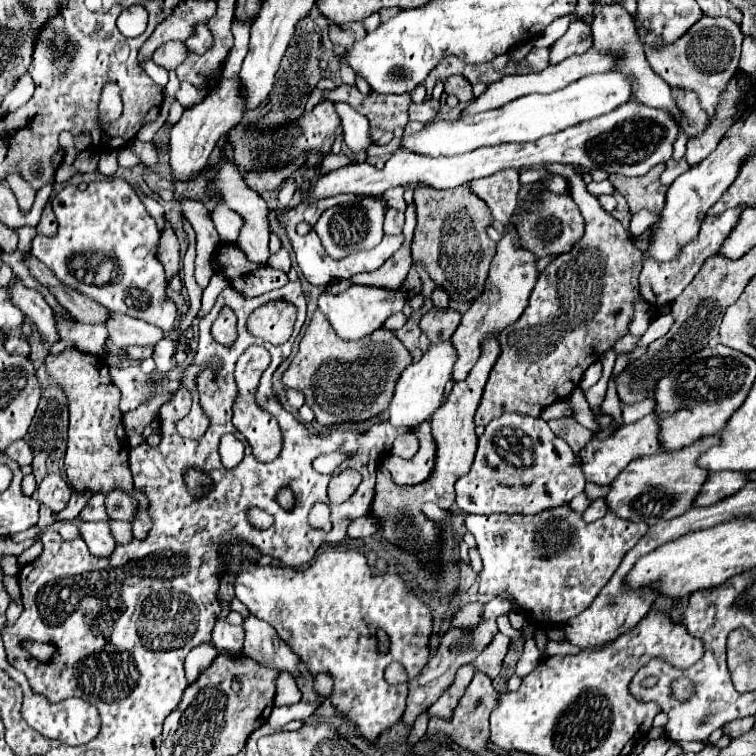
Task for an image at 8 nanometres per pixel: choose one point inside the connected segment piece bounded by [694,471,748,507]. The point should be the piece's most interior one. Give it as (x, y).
(724, 484)

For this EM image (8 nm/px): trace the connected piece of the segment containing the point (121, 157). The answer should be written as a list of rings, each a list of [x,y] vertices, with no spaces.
[[[122,147],[120,151],[118,151],[118,165],[120,167],[134,167],[134,165],[138,165],[140,163],[140,159],[128,149],[128,147]]]

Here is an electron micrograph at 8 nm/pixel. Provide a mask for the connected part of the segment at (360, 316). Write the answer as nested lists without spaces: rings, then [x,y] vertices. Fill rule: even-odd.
[[[352,285],[350,289],[338,295],[322,293],[318,299],[318,309],[326,315],[326,319],[342,339],[368,337],[370,333],[380,329],[390,315],[402,311],[402,307],[404,307],[404,295],[400,293],[400,289],[382,289],[370,285]]]

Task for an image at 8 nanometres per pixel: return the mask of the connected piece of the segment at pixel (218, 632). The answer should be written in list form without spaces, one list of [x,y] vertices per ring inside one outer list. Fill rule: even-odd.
[[[219,620],[212,632],[212,643],[216,649],[234,649],[238,651],[242,647],[244,627],[242,625],[231,625],[226,620]]]

